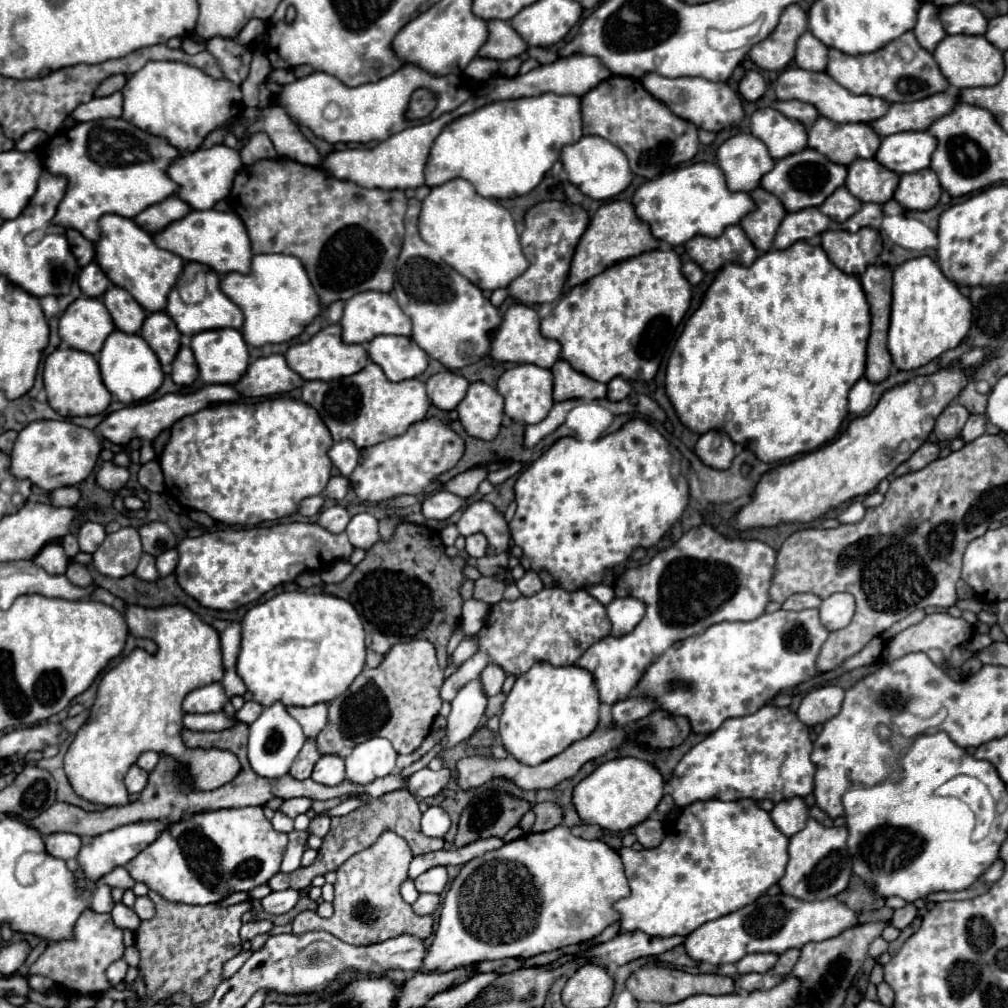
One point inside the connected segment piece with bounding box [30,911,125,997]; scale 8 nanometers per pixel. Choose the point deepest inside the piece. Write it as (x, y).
(81, 964)

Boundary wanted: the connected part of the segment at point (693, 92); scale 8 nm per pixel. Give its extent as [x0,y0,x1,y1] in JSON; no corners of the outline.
[641,73,743,131]

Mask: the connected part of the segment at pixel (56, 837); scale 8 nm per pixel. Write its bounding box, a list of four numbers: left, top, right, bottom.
[43,833,81,861]

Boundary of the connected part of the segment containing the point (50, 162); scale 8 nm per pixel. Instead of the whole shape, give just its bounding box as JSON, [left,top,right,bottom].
[45,117,179,243]

